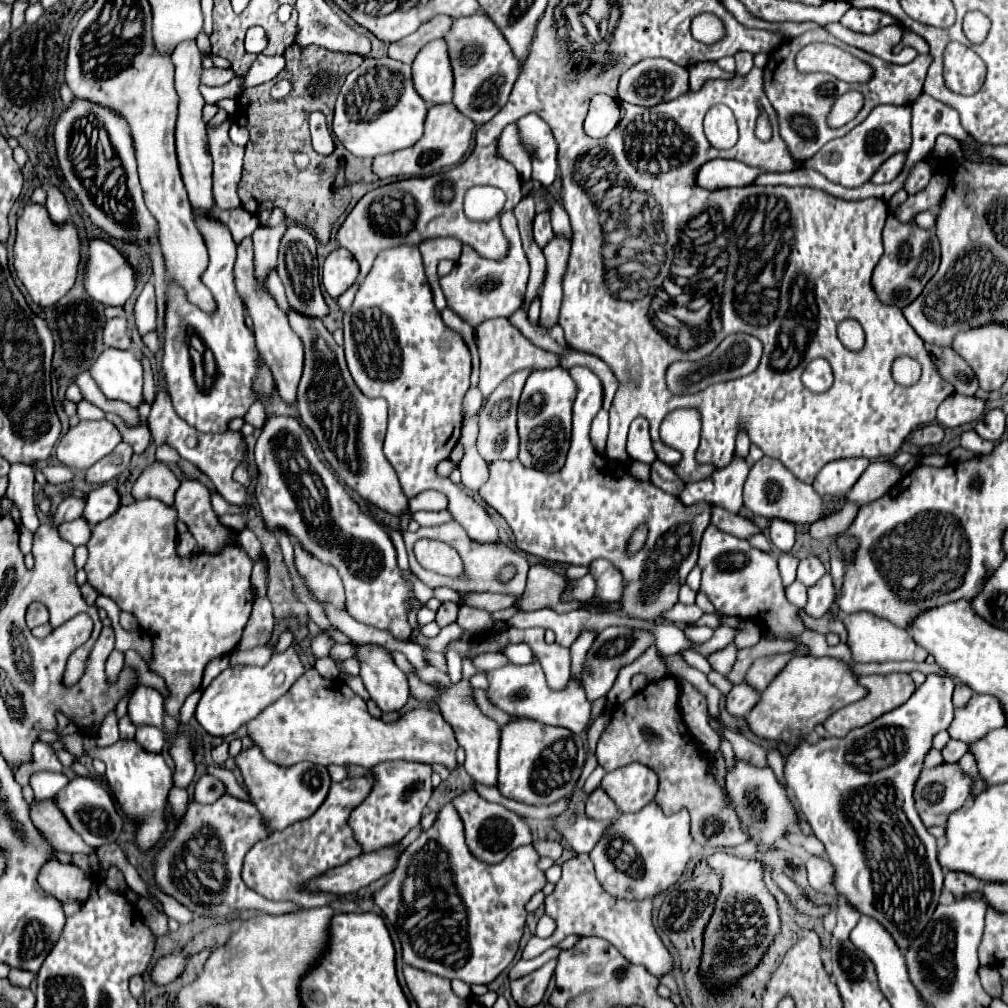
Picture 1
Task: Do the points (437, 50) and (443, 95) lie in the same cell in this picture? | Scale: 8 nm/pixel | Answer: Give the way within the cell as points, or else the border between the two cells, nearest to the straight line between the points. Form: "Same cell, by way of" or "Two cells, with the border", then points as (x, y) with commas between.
Same cell, by way of (443, 65)

